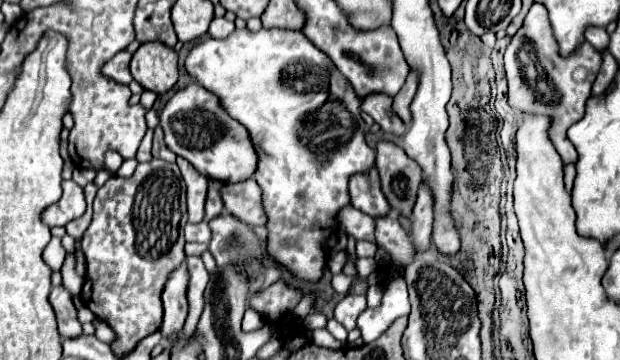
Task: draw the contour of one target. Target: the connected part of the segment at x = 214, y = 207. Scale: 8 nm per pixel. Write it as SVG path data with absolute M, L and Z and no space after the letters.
M210 181L204 221L208 223L212 217L218 217L222 211L224 211L224 205L222 205L222 201L220 201L220 183L218 183L218 181Z

